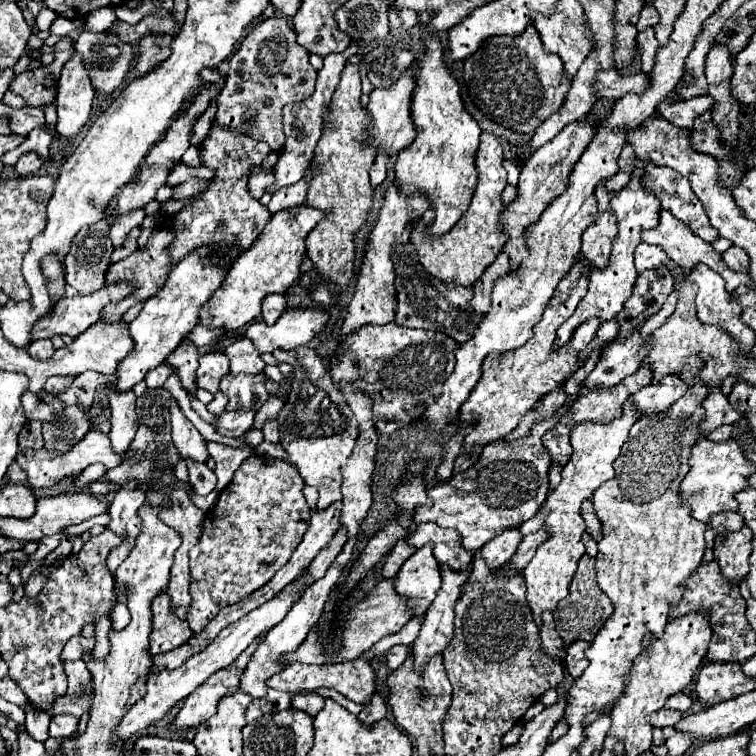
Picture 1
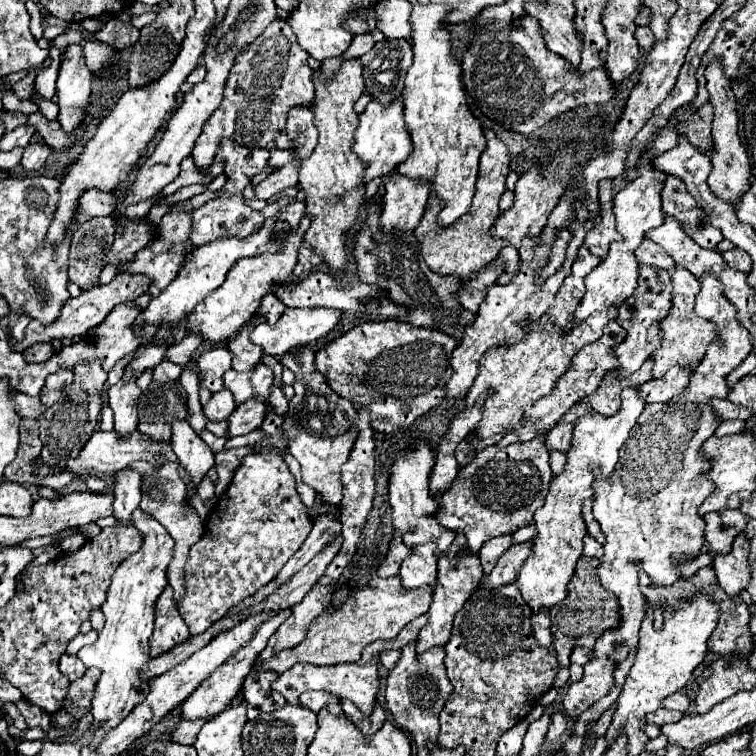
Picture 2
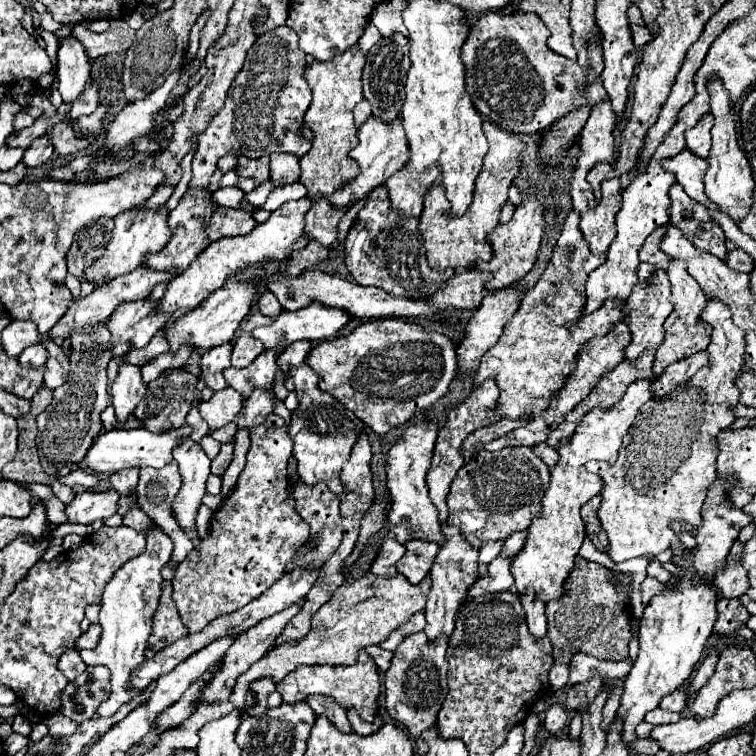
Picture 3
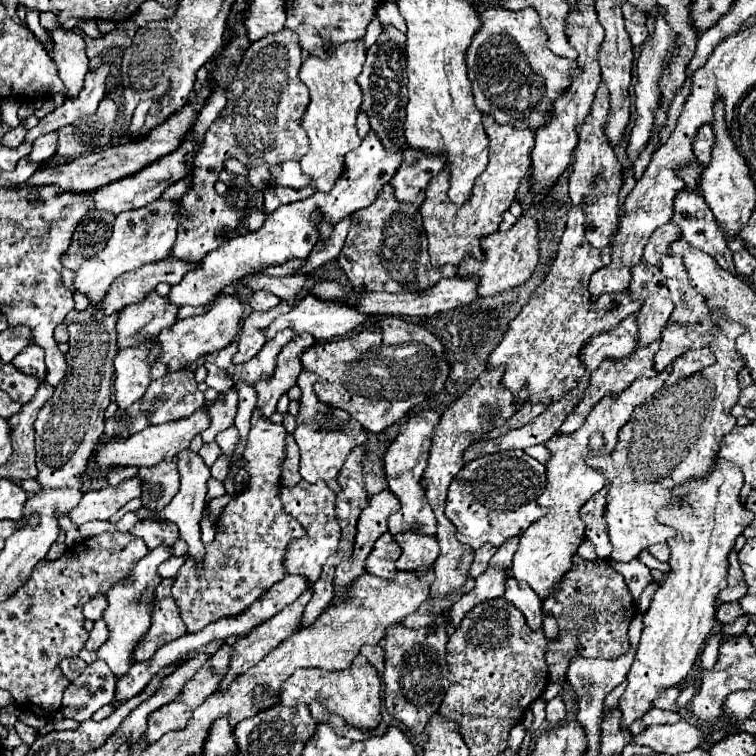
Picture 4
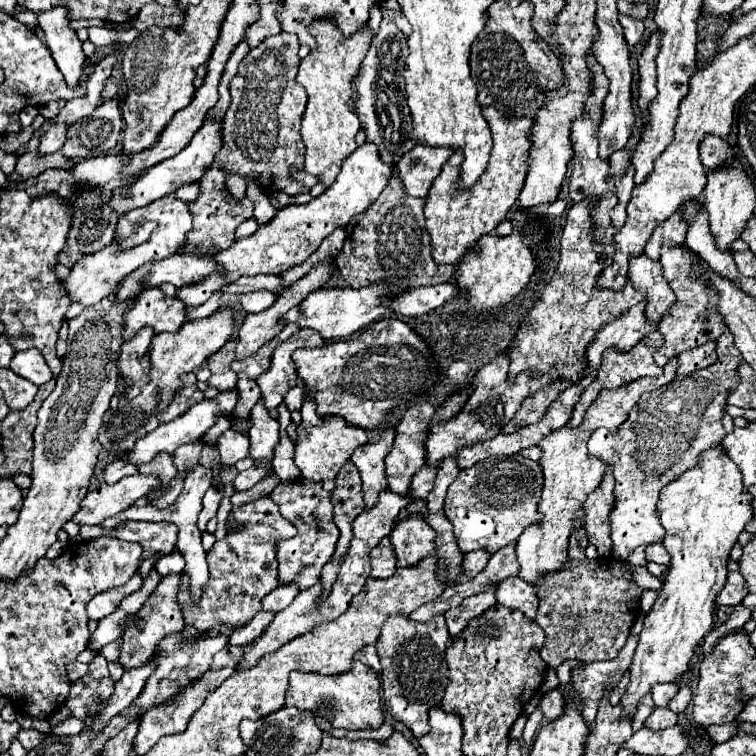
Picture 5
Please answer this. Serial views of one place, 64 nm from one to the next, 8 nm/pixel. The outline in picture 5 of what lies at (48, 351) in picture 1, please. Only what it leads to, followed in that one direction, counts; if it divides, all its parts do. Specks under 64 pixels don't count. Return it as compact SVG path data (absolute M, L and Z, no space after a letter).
M30 348L30 350L24 350L24 352L16 352L12 362L10 362L10 368L12 368L12 372L16 372L18 376L30 380L36 386L42 386L52 378L50 368L46 366L42 354L36 348Z

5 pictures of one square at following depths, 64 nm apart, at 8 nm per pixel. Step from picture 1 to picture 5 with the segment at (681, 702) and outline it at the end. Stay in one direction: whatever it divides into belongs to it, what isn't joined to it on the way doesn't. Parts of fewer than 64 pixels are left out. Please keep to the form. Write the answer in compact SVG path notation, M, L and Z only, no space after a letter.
M664 682L664 684L654 684L652 686L652 698L656 706L666 706L674 694L678 692L678 686L674 682Z

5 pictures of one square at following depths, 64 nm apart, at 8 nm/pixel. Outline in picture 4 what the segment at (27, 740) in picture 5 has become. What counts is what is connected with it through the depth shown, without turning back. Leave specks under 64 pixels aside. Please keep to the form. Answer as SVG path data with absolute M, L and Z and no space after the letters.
M16 722L16 732L18 732L18 736L22 738L22 742L26 744L26 746L32 746L34 744L34 740L40 736L38 734L38 730L34 730L34 728L30 728L30 726L26 726L26 724L22 724L22 722Z

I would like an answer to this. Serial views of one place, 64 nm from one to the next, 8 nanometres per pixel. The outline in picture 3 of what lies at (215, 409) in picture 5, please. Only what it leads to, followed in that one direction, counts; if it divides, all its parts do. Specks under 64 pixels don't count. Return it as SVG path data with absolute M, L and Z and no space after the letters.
M184 424L176 430L168 430L168 432L160 432L154 434L146 428L138 428L138 430L112 430L112 432L104 432L102 436L98 436L96 444L92 444L92 448L88 450L88 456L84 458L82 468L92 468L94 472L118 472L122 468L142 468L142 466L152 466L152 468L162 468L164 464L172 462L172 450L180 444L180 438L186 438L192 434L192 426Z

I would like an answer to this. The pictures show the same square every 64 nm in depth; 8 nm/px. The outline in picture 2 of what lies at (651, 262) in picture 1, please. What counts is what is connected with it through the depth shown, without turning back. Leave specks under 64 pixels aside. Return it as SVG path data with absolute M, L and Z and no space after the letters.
M644 238L644 242L638 246L636 258L638 258L640 264L650 264L650 266L664 268L664 270L668 270L668 268L674 266L674 260L658 244L654 244L648 238Z

